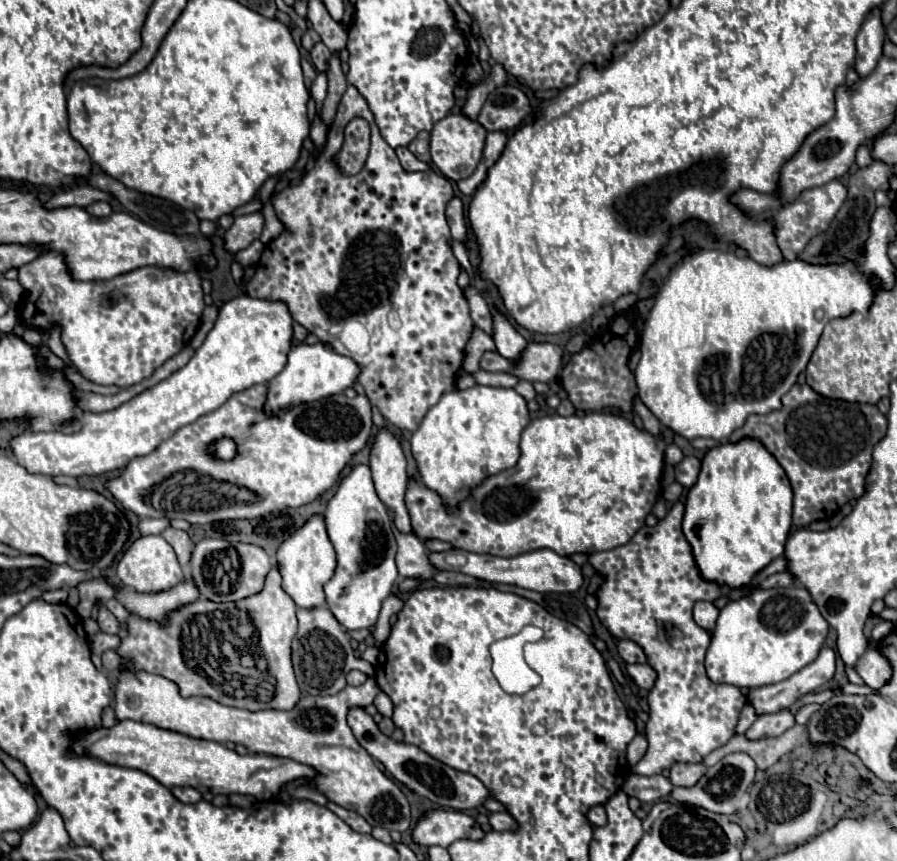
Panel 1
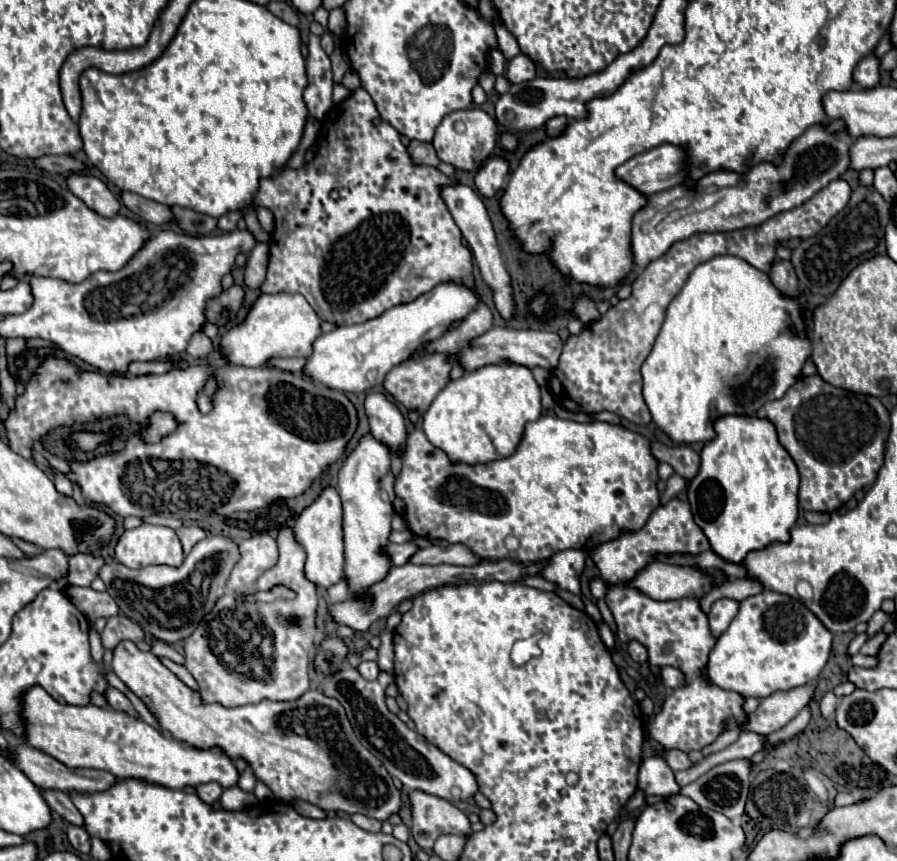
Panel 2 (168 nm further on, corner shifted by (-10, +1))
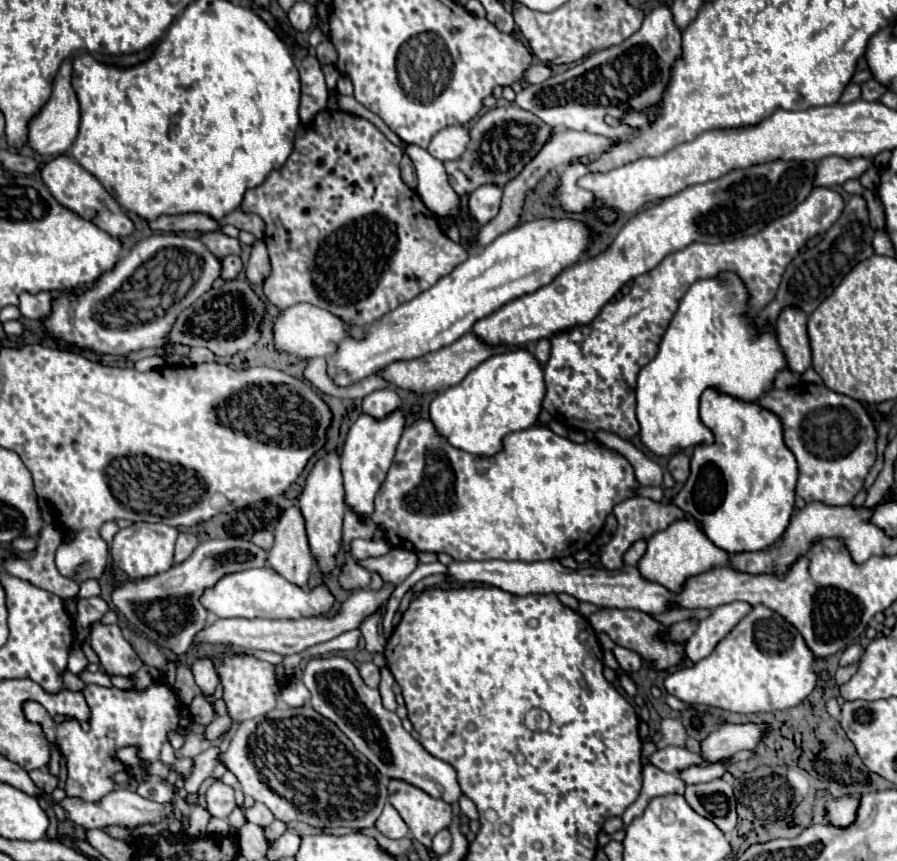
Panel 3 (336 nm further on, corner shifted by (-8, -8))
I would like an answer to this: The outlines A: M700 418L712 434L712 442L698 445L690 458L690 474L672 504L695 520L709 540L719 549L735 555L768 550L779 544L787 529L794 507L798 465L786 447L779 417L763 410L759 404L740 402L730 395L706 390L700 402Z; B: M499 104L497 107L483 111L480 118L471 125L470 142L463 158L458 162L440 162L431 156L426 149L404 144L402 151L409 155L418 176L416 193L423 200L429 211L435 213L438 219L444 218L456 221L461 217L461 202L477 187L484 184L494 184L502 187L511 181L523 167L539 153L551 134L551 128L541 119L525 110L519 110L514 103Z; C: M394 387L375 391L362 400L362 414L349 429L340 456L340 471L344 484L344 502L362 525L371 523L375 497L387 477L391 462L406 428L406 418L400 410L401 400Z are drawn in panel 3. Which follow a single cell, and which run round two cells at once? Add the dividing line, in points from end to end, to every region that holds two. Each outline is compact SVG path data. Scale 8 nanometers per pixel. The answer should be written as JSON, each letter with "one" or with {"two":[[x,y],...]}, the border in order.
{"A":"one","B":{"two":[[444,164],[444,171],[450,186],[463,199]]},"C":{"two":[[399,409],[394,410],[381,420],[374,419],[368,414],[362,414]]}}

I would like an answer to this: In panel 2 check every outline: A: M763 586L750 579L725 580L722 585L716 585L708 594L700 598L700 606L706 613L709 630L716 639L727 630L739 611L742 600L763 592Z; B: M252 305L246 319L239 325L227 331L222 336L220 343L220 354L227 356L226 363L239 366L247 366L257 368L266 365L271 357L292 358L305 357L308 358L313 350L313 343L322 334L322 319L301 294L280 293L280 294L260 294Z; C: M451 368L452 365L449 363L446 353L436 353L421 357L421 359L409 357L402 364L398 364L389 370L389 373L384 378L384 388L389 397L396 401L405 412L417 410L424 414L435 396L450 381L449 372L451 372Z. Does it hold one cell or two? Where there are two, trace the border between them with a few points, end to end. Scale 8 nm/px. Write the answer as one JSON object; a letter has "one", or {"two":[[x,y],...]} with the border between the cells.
{"A":{"two":[[739,602],[731,597],[721,597],[711,605],[707,613]]},"B":"one","C":"one"}

